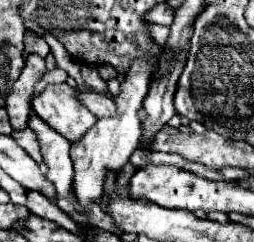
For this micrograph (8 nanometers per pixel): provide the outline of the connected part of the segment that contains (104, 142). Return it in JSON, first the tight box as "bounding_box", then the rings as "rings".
{"bounding_box":[70,59,158,209],"rings":[[[140,59],[138,63],[134,63],[130,73],[126,75],[126,81],[122,83],[122,93],[114,99],[118,103],[118,115],[96,121],[96,125],[82,139],[72,143],[72,153],[70,153],[72,163],[74,163],[72,189],[74,189],[74,197],[80,207],[88,209],[92,203],[98,203],[98,199],[102,197],[102,187],[104,187],[106,177],[110,173],[122,171],[122,167],[128,163],[130,155],[138,149],[140,135],[142,135],[138,109],[142,107],[142,101],[148,93],[148,83],[156,71],[158,71],[158,61],[146,63]]]}

